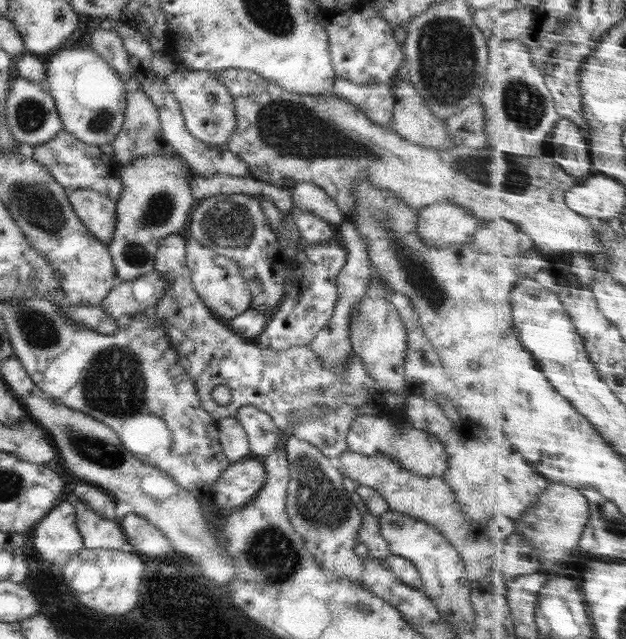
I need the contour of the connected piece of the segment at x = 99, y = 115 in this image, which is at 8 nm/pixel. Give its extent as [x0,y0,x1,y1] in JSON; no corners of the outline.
[44,47,127,148]

